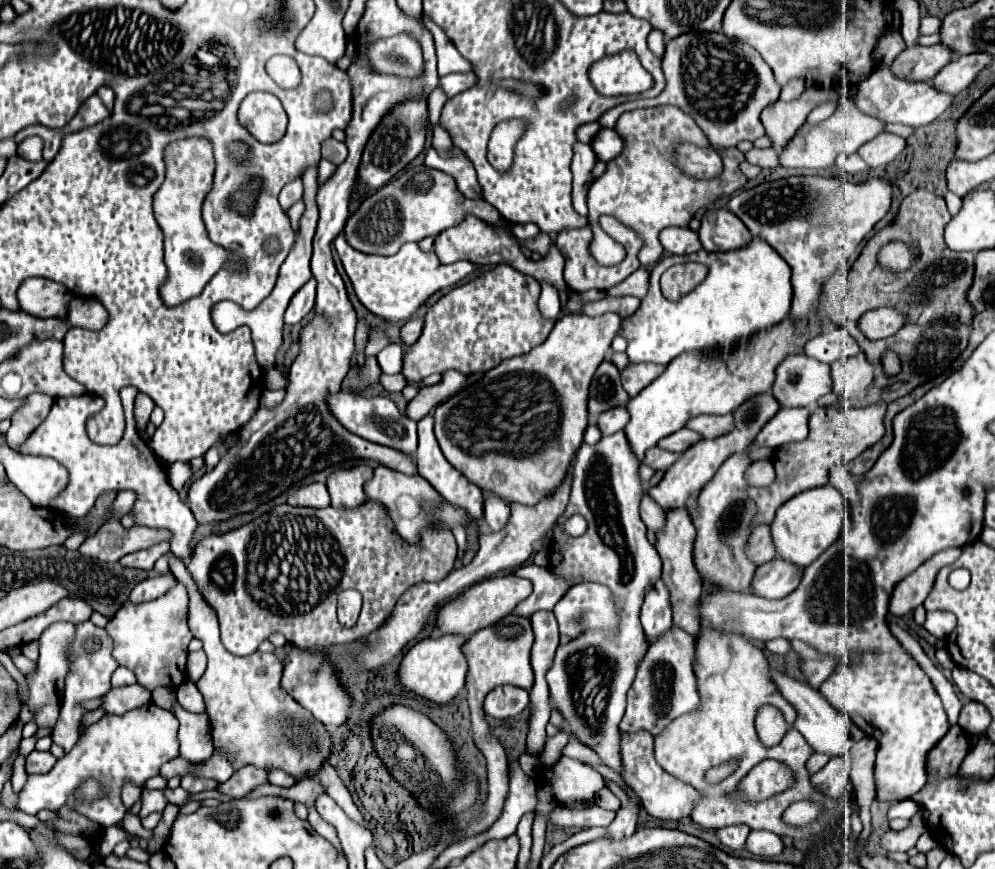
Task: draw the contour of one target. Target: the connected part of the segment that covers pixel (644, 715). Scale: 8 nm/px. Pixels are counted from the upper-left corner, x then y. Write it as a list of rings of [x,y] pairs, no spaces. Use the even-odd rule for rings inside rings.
[[[672,629],[660,643],[654,643],[638,665],[636,679],[628,689],[628,707],[620,721],[622,733],[648,731],[658,737],[676,717],[694,713],[700,709],[700,693],[694,673],[696,661],[696,637],[682,629]]]

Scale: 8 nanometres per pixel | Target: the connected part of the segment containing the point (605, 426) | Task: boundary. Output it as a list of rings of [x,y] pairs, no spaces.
[[[618,405],[618,407],[604,411],[598,417],[598,427],[600,427],[602,435],[612,435],[612,433],[620,431],[628,423],[628,419],[630,419],[630,413],[628,413],[626,405]]]

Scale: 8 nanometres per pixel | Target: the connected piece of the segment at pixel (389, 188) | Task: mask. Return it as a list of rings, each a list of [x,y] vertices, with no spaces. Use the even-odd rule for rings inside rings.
[[[420,165],[406,169],[402,177],[392,179],[388,185],[366,197],[360,209],[354,215],[350,215],[344,227],[344,235],[348,243],[362,253],[394,255],[404,243],[422,241],[430,235],[436,237],[444,229],[462,223],[468,215],[476,215],[492,225],[502,225],[502,215],[496,207],[480,205],[478,201],[466,199],[458,191],[456,181],[450,175]]]

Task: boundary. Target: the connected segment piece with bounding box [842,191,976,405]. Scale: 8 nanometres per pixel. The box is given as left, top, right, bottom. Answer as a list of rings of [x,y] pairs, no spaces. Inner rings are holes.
[[[928,191],[910,193],[900,205],[896,221],[892,225],[884,227],[882,231],[878,231],[868,241],[868,245],[864,247],[864,251],[860,253],[860,257],[856,259],[856,263],[852,265],[852,269],[846,277],[850,311],[842,325],[858,341],[866,359],[874,367],[874,383],[864,397],[864,405],[876,403],[880,399],[890,403],[898,397],[908,395],[918,385],[946,373],[968,345],[968,339],[972,333],[972,321],[974,321],[974,309],[968,303],[968,289],[972,287],[972,281],[974,281],[976,253],[968,253],[968,251],[958,253],[958,251],[952,251],[946,247],[944,227],[948,225],[950,219],[952,219],[952,215],[948,213],[946,203],[940,195],[928,193]],[[890,241],[906,241],[910,247],[914,247],[918,251],[918,259],[916,259],[914,267],[910,271],[906,271],[904,275],[892,275],[892,273],[878,271],[876,255],[878,255],[880,247]],[[878,307],[896,307],[908,315],[908,321],[896,335],[892,335],[888,339],[880,339],[880,341],[868,341],[860,333],[856,321],[860,319],[862,313],[866,313],[870,309],[878,309]],[[886,349],[896,351],[902,359],[902,373],[896,377],[886,377],[882,371],[880,355]],[[898,379],[900,381],[906,379],[908,383],[902,389],[890,391],[888,387]]]

